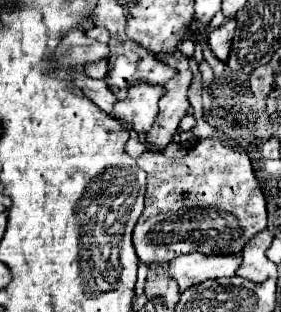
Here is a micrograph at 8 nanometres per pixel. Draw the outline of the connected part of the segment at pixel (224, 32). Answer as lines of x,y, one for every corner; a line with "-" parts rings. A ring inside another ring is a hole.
225,21
219,29
209,33
209,47
213,49
213,53
221,59
227,61
229,57
229,49
231,49
231,41
235,35
235,21

